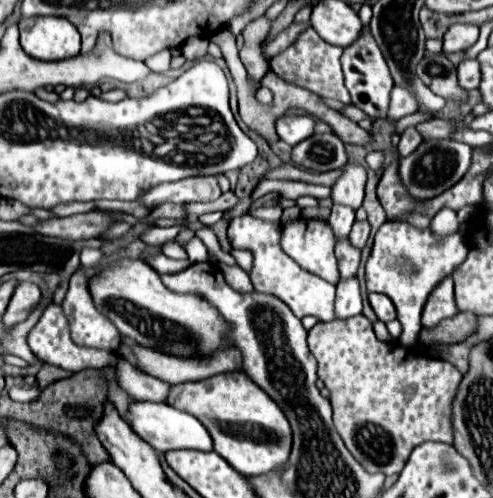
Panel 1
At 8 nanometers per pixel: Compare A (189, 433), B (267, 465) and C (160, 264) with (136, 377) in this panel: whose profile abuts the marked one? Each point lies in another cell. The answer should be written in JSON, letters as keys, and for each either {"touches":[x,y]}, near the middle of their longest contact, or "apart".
{"A":{"touches":[150,401]},"B":{"touches":[169,393]},"C":"apart"}

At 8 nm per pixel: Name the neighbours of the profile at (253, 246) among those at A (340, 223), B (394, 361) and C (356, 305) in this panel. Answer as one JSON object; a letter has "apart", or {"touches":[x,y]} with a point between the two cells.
{"A":"apart","B":{"touches":[328,321]},"C":{"touches":[334,302]}}

